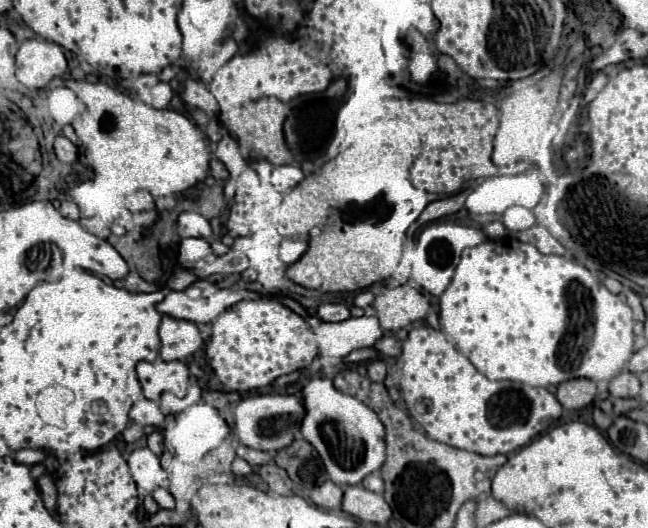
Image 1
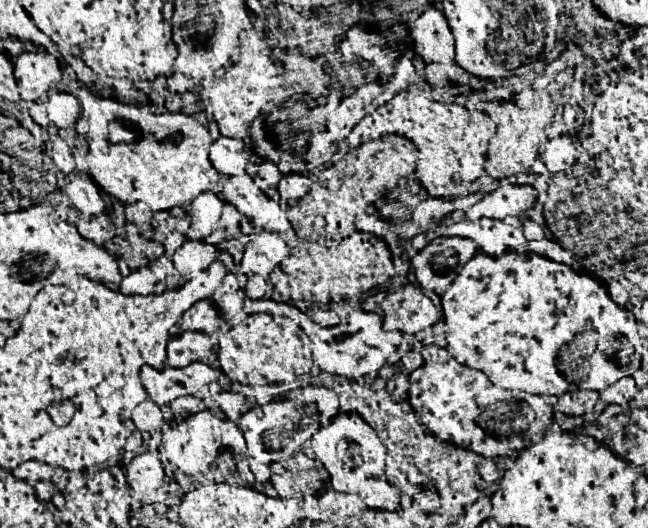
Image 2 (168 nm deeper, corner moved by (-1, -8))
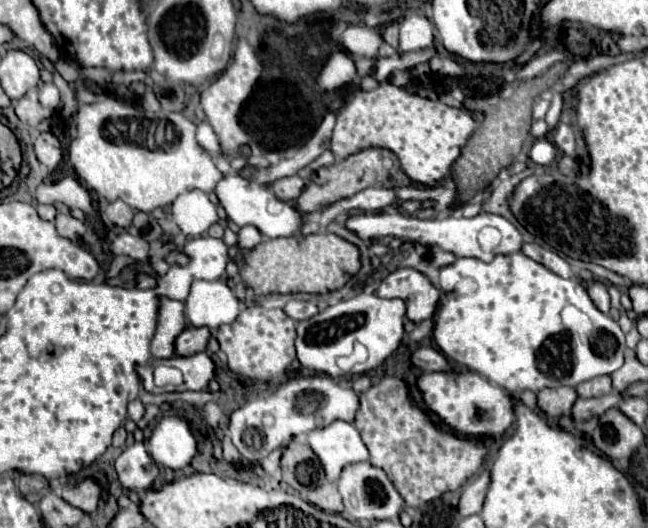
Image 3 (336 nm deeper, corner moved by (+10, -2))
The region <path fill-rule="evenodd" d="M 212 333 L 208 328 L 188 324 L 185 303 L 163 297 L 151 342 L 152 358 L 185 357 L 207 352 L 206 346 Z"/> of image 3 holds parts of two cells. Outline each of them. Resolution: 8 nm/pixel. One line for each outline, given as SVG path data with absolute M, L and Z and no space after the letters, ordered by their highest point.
M170 298L160 299L158 325L152 342L152 358L170 358L175 356L174 341L188 324L185 315L185 303Z
M187 324L181 334L175 338L175 355L185 357L199 354L199 352L207 352L206 346L212 333L208 328L196 328L195 326Z

